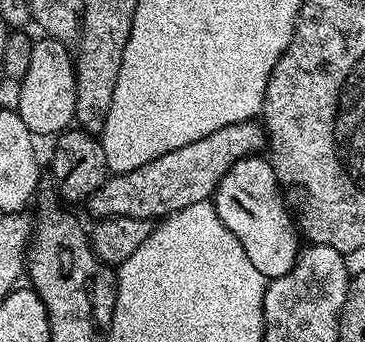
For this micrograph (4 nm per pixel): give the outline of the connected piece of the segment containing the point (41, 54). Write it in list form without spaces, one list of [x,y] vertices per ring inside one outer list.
[[[44,35],[42,39],[32,43],[29,70],[25,70],[25,78],[17,84],[17,111],[21,122],[25,122],[25,126],[29,126],[32,134],[39,138],[54,137],[70,129],[75,118],[75,61],[72,49],[52,36]]]

